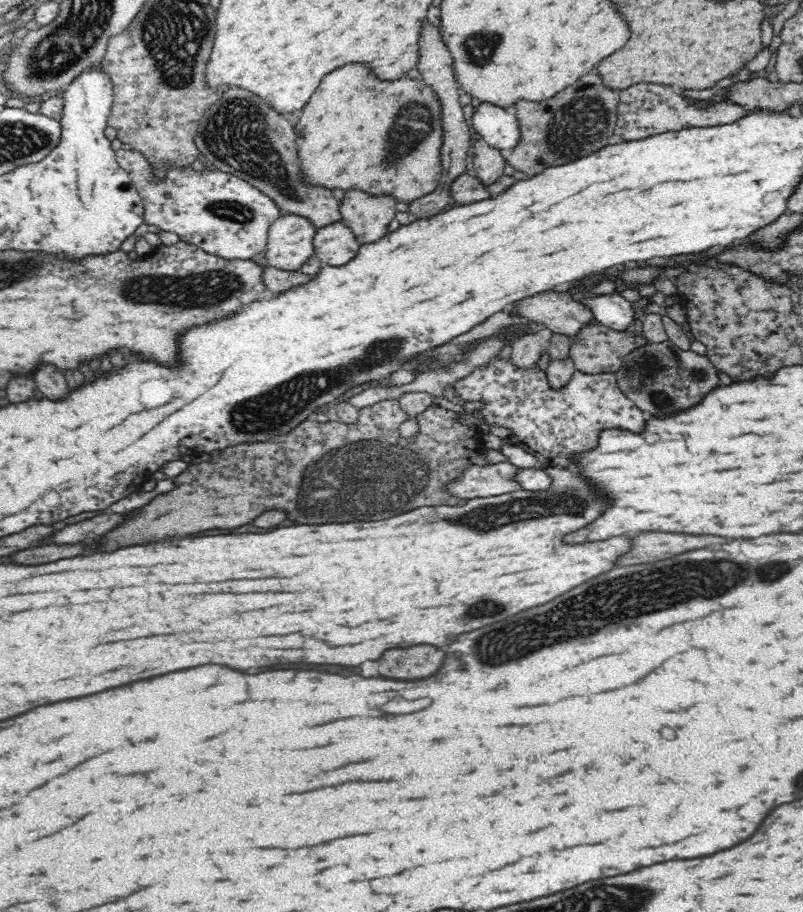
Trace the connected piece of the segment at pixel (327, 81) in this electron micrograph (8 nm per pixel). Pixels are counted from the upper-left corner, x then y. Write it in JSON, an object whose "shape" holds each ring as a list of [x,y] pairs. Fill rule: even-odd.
{"shape":[[[356,62],[356,64],[348,64],[348,66],[342,66],[334,72],[330,72],[326,78],[322,78],[318,90],[314,92],[314,96],[310,98],[310,102],[303,106],[298,111],[300,118],[300,124],[297,124],[297,128],[300,128],[302,132],[302,140],[296,140],[298,142],[298,148],[300,148],[300,156],[302,156],[302,177],[308,181],[308,183],[314,183],[314,185],[326,186],[329,189],[336,187],[342,188],[344,192],[352,187],[366,190],[372,194],[392,194],[396,197],[396,202],[405,202],[408,204],[415,198],[420,198],[429,192],[432,192],[440,179],[442,178],[442,163],[441,163],[441,146],[443,144],[443,128],[441,121],[441,102],[440,97],[434,94],[434,89],[426,85],[426,82],[418,79],[414,79],[408,76],[396,78],[394,82],[390,80],[380,80],[380,77],[376,73],[372,72],[370,65],[364,62]],[[396,136],[400,136],[404,140],[404,146],[402,146],[402,140],[400,144],[396,146]]]}

